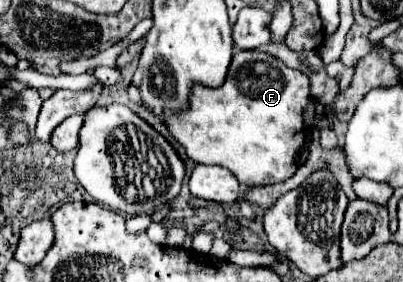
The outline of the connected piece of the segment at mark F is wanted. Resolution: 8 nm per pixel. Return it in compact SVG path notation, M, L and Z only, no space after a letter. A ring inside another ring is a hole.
M241 50L233 54L225 84L217 90L195 86L189 102L189 112L181 116L167 114L165 122L193 162L219 164L231 170L243 188L283 182L295 174L295 156L305 144L303 110L307 108L307 102L311 102L311 80L303 72L289 68L287 64L265 52Z

